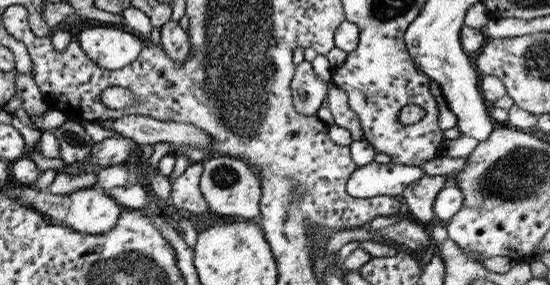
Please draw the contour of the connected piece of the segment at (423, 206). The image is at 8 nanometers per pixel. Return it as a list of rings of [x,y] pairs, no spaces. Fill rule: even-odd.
[[[423,174],[419,180],[403,188],[399,197],[401,202],[407,205],[408,211],[415,218],[415,222],[425,226],[435,220],[431,210],[433,199],[449,182],[450,180],[443,175]]]

